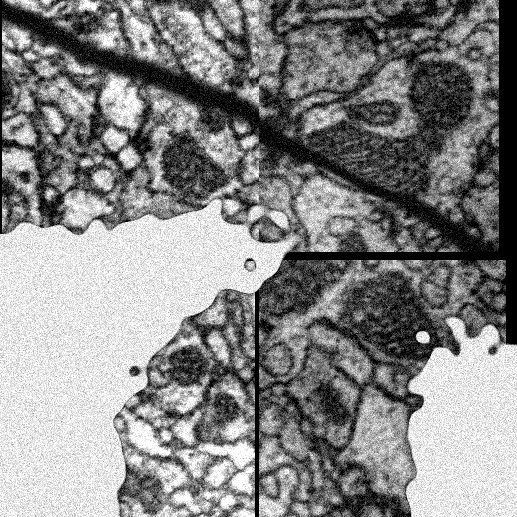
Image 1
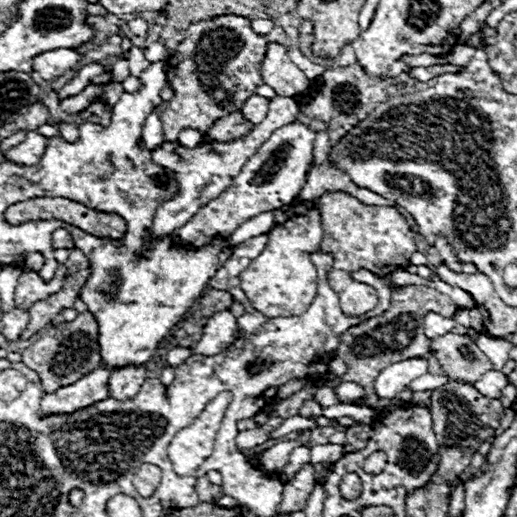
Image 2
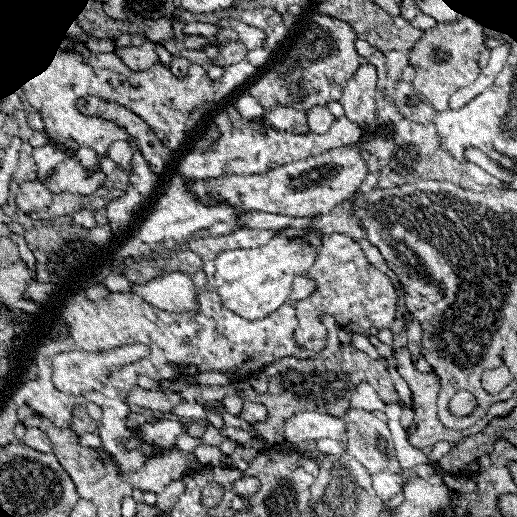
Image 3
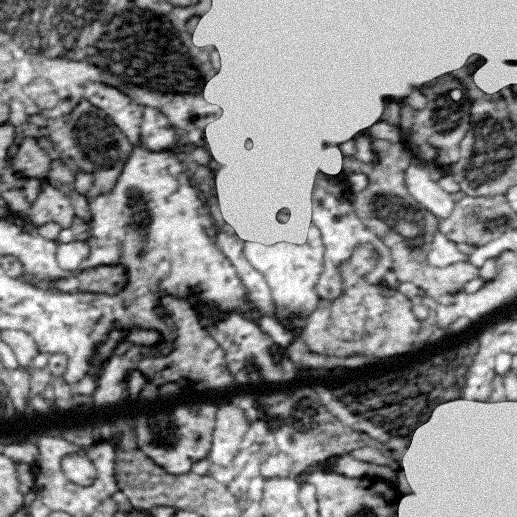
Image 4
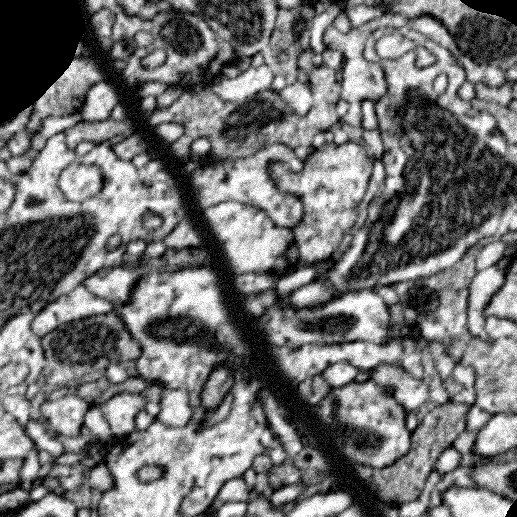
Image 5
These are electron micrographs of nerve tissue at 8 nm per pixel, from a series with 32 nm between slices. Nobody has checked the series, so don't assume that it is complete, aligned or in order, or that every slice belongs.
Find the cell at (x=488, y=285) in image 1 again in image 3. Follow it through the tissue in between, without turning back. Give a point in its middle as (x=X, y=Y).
(x=83, y=421)

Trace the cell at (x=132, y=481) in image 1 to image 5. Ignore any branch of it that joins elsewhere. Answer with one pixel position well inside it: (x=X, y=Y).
(x=238, y=129)

